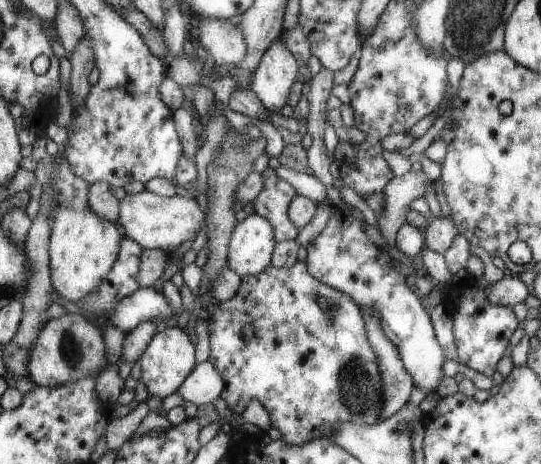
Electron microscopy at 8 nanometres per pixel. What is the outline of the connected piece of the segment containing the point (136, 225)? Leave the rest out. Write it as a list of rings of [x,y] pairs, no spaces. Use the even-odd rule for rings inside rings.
[[[145,189],[135,194],[126,194],[120,200],[119,221],[125,228],[125,235],[140,244],[145,250],[177,247],[187,239],[193,240],[195,233],[205,225],[205,215],[193,198],[175,194],[172,197],[159,196]]]

